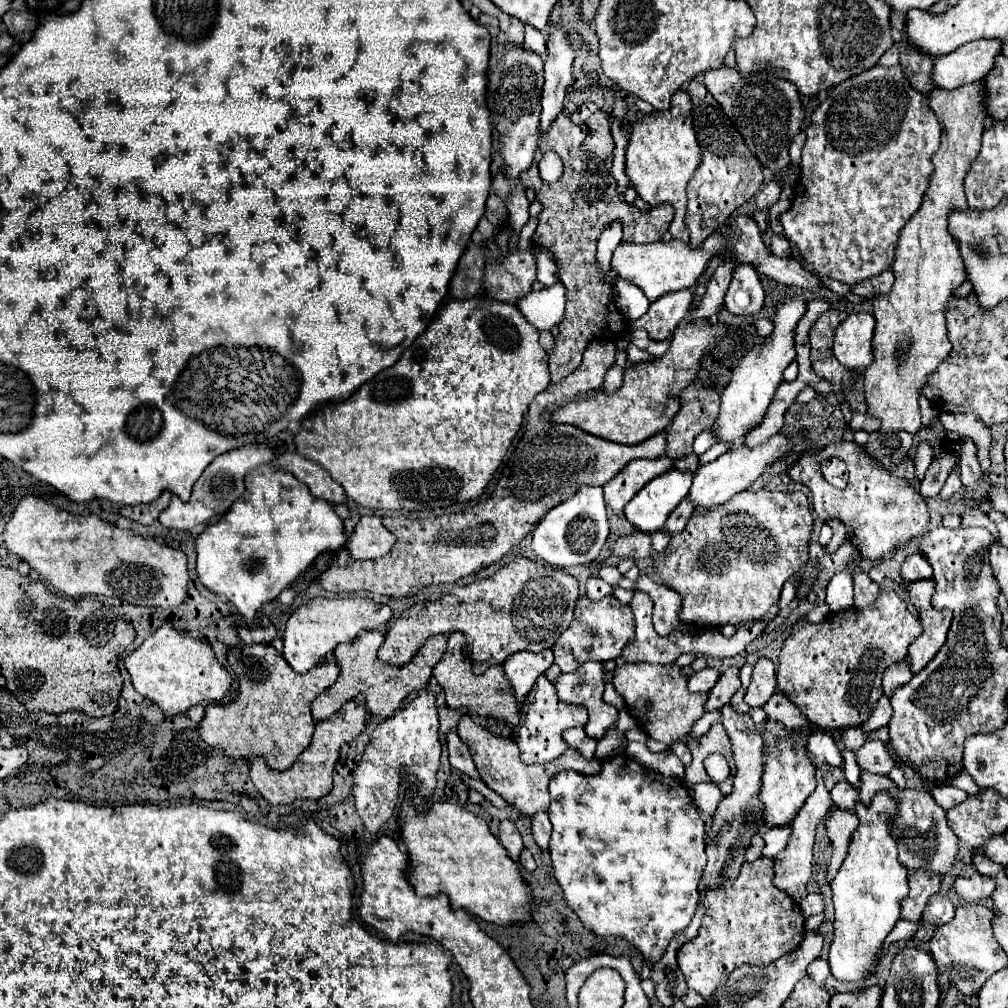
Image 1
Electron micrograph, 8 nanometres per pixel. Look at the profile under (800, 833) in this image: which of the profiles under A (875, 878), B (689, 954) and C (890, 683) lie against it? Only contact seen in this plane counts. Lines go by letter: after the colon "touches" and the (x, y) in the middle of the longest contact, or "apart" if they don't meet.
A: apart
B: touches (779, 887)
C: apart

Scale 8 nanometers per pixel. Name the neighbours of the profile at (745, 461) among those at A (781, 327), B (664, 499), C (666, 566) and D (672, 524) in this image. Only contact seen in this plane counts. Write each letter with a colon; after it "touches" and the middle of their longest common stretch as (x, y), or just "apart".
A: touches (736, 448)
B: touches (691, 484)
C: touches (723, 503)
D: touches (692, 502)

